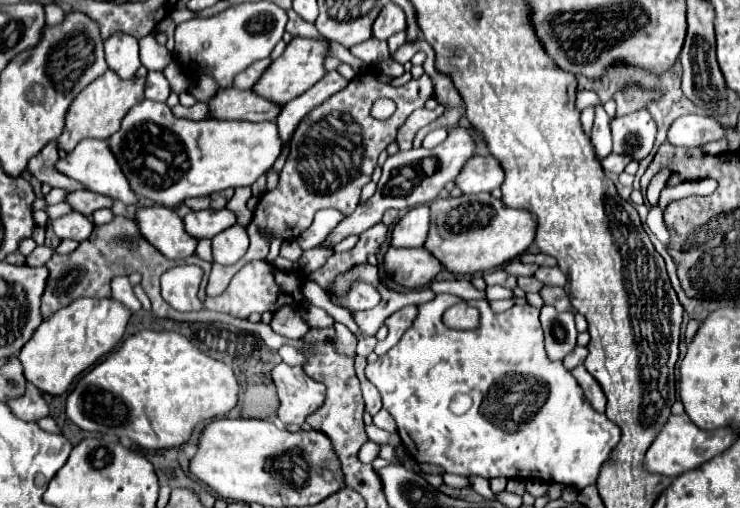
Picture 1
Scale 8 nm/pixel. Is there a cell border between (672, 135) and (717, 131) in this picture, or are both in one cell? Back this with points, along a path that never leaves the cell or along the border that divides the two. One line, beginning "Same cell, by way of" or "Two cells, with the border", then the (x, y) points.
Same cell, by way of (695, 127)

